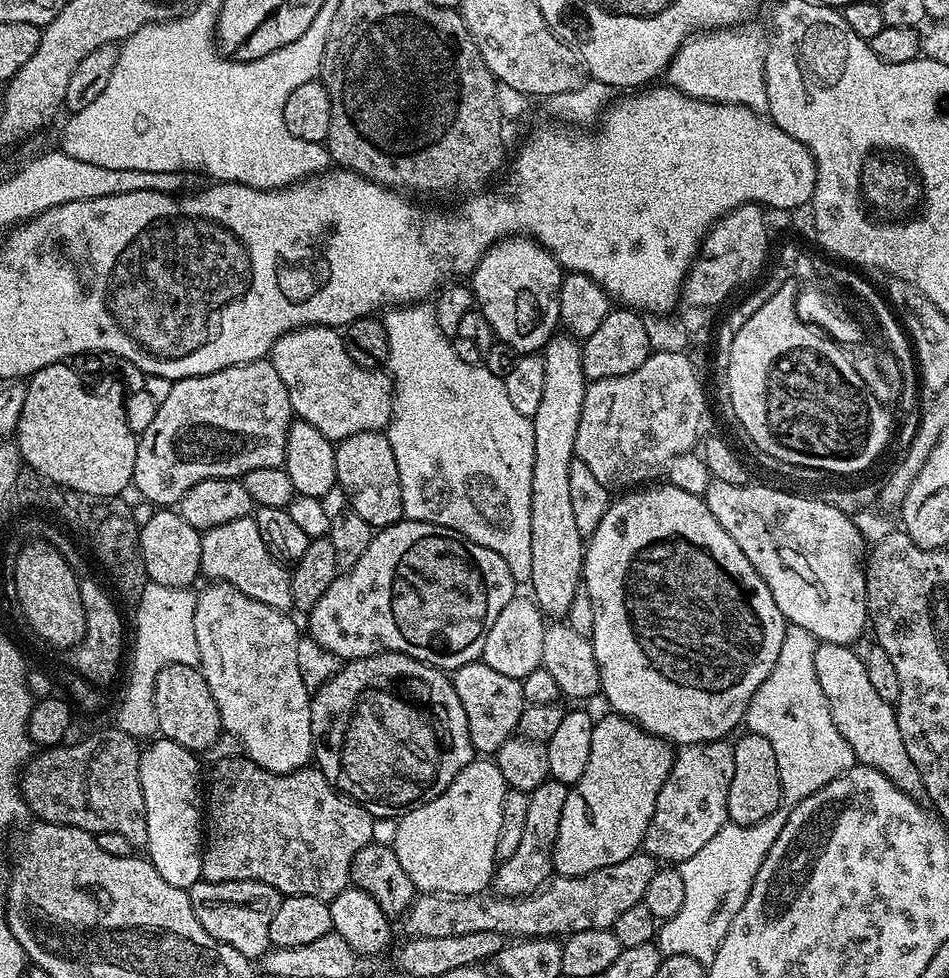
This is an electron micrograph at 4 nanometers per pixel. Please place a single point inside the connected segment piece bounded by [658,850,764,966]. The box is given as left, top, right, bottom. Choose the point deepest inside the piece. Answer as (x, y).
(716, 883)

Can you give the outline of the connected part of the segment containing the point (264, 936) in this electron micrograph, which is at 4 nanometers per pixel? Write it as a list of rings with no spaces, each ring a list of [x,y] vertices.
[[[201,879],[187,889],[192,899],[194,914],[202,922],[202,930],[220,944],[234,946],[238,954],[256,962],[264,951],[272,948],[270,922],[274,922],[274,910],[278,910],[281,894],[274,886],[262,882],[210,882]]]

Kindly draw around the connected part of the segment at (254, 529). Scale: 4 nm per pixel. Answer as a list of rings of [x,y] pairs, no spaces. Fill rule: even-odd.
[[[252,516],[234,518],[234,522],[214,526],[203,533],[200,541],[200,570],[205,581],[234,586],[234,590],[242,590],[246,598],[262,602],[262,606],[270,606],[279,612],[288,614],[293,611],[290,598],[291,571],[285,565],[279,564],[274,554],[270,554],[270,550],[266,550],[266,542],[262,542],[262,534],[258,530],[256,519]]]

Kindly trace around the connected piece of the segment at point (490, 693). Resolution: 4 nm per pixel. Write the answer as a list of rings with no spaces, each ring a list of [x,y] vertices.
[[[481,660],[460,667],[450,679],[466,712],[473,751],[482,756],[495,755],[515,733],[518,718],[526,706],[521,681],[500,674]]]

